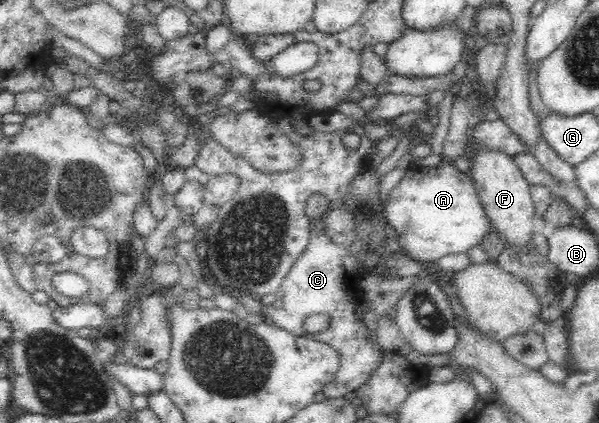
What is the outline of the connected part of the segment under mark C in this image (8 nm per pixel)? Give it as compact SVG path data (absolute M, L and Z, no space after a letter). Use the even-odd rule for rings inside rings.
M317 193L307 199L306 206L310 221L309 242L283 279L275 294L275 301L263 307L262 314L271 324L297 336L311 337L339 353L339 370L335 372L335 378L321 390L326 398L343 397L347 392L359 388L371 376L381 360L383 350L379 345L367 343L367 327L355 317L355 304L357 300L361 300L359 296L364 291L360 280L366 275L366 270L361 265L362 257L351 257L346 246L333 243L329 235L323 234L324 223L321 219L334 207L333 202ZM313 314L331 316L329 328L319 333L307 333L303 323Z

